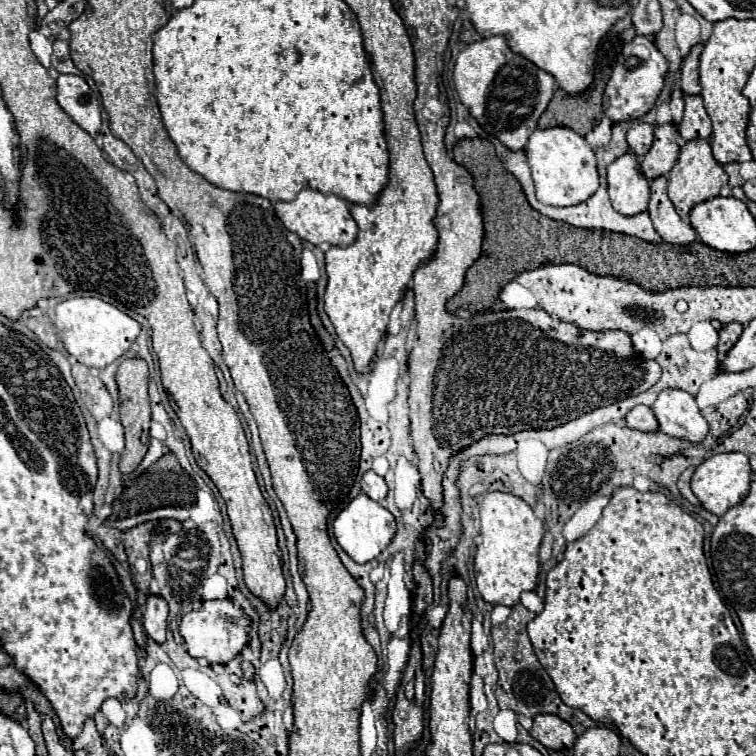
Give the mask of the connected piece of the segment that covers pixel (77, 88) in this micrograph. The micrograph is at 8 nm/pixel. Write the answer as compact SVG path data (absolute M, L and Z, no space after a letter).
M80 75L58 77L58 105L80 125L88 135L96 137L100 131L100 103L98 95L88 87Z

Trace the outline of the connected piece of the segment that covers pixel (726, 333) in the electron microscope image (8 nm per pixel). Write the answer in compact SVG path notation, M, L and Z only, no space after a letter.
M728 323L728 325L724 325L720 329L720 341L718 341L718 347L716 347L720 359L732 349L732 345L738 341L740 333L742 333L742 325L740 323Z

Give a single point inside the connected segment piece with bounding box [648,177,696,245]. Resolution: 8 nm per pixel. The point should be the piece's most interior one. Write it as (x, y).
(669, 225)

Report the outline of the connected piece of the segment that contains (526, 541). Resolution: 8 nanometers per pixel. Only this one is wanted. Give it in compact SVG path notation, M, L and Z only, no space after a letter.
M486 493L480 505L480 545L474 559L476 585L482 599L490 605L514 607L524 591L534 591L538 585L540 561L538 547L544 535L544 521L538 519L532 507L510 493Z

